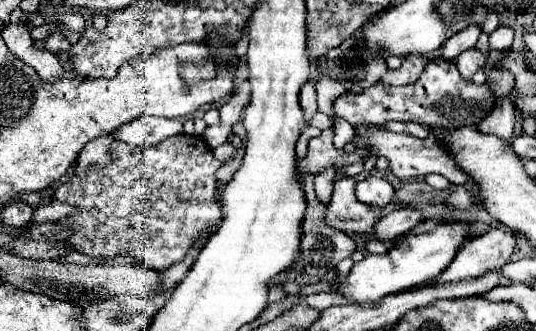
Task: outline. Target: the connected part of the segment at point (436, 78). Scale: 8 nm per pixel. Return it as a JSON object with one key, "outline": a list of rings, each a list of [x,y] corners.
{"outline":[[[432,60],[416,84],[410,86],[370,86],[360,94],[342,94],[334,102],[336,116],[342,116],[352,126],[376,124],[384,126],[390,120],[400,122],[420,122],[422,126],[444,126],[462,128],[478,126],[480,120],[492,112],[494,98],[486,84],[476,86],[470,80],[462,80],[456,66],[444,60]]]}

